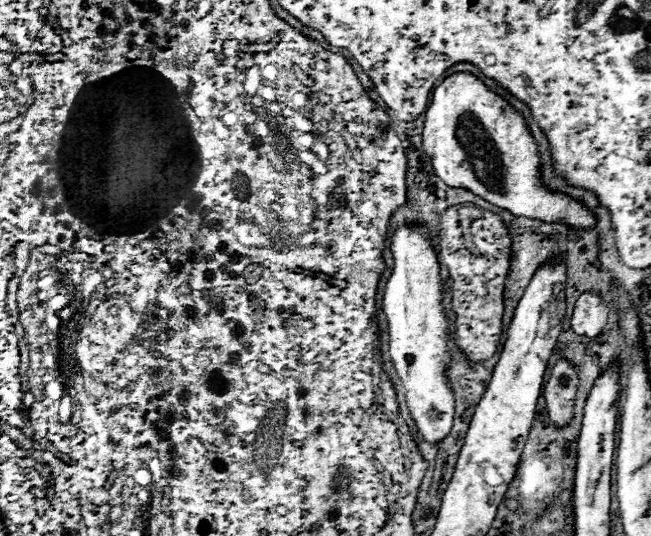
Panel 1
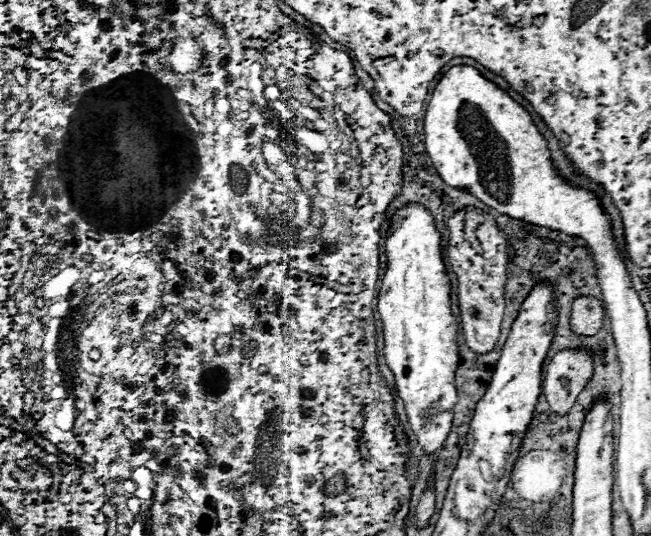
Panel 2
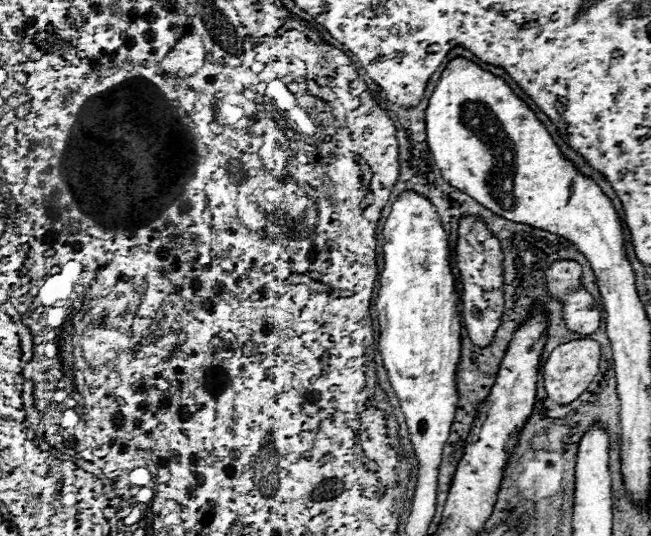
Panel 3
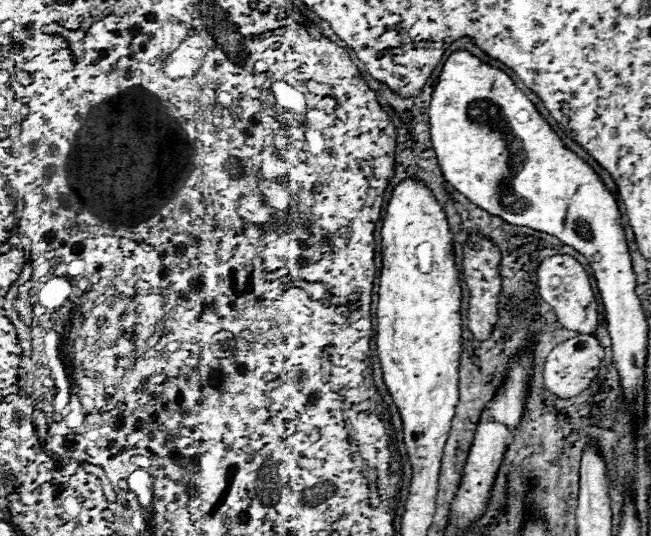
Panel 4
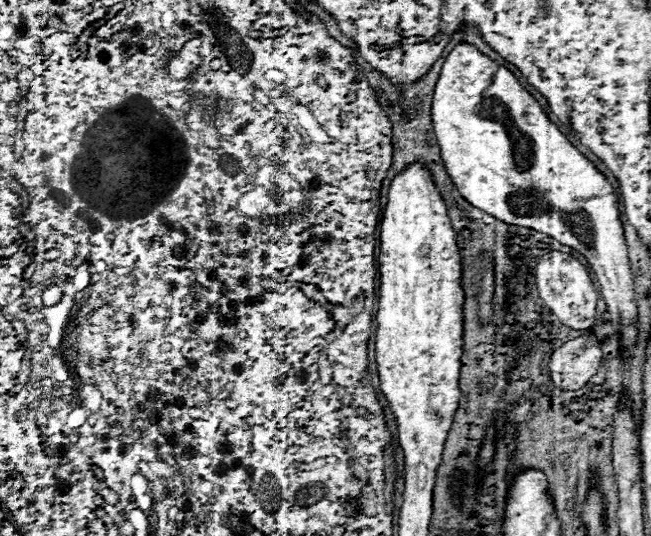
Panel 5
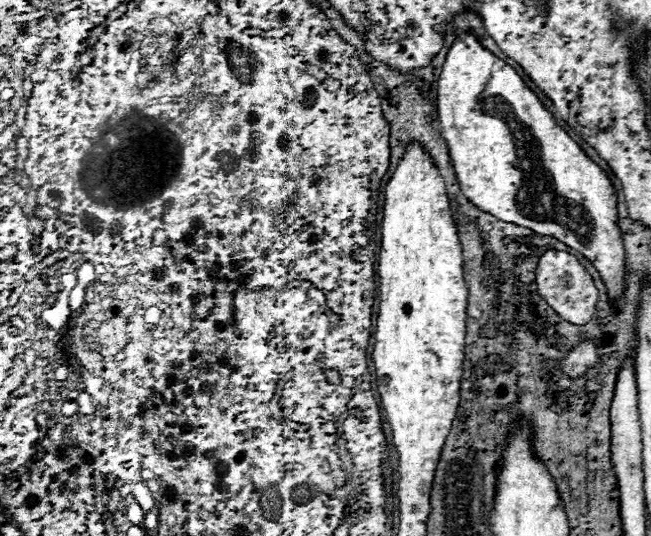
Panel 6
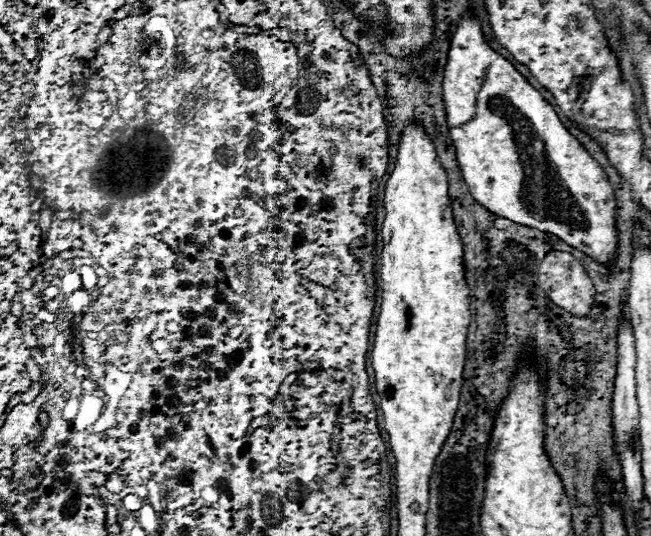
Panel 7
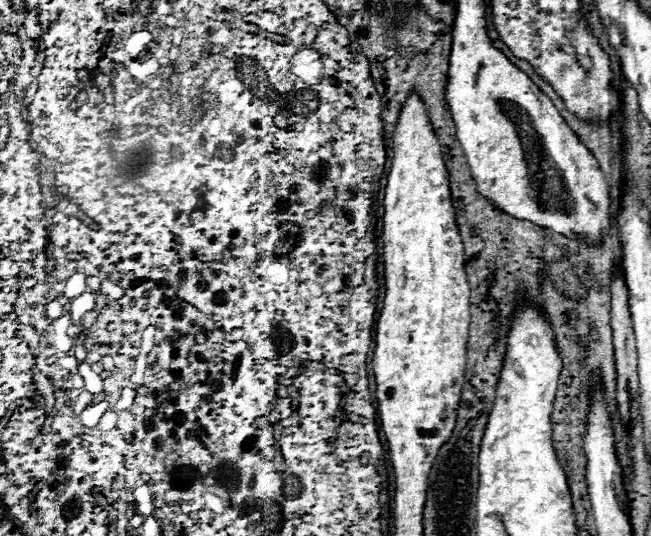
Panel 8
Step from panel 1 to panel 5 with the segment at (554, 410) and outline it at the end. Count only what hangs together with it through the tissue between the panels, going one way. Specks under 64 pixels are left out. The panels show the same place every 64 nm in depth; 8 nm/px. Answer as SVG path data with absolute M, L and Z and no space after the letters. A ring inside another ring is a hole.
M594 334L564 342L550 356L550 378L558 390L580 390L596 374L602 362L602 348Z

